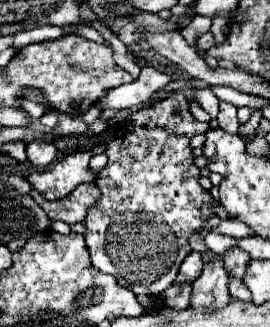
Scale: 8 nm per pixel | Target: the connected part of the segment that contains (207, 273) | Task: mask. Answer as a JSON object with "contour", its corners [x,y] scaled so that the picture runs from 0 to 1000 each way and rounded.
{"contour":[[[793,783],[748,826],[748,838],[711,869],[711,917],[704,936],[726,942],[785,942],[822,936],[852,917],[844,899],[844,832],[830,820],[822,783]]]}

